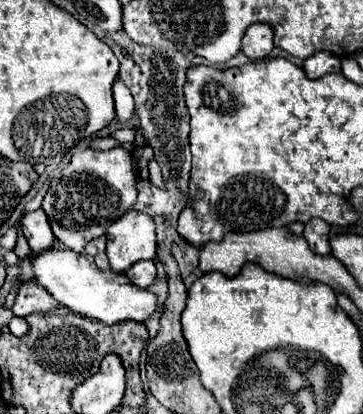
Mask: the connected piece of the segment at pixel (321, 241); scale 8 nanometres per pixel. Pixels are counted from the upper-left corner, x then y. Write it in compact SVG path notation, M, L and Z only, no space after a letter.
M310 220L310 222L306 222L304 238L308 240L308 244L314 252L328 254L330 252L330 232L332 232L332 228L324 220Z

